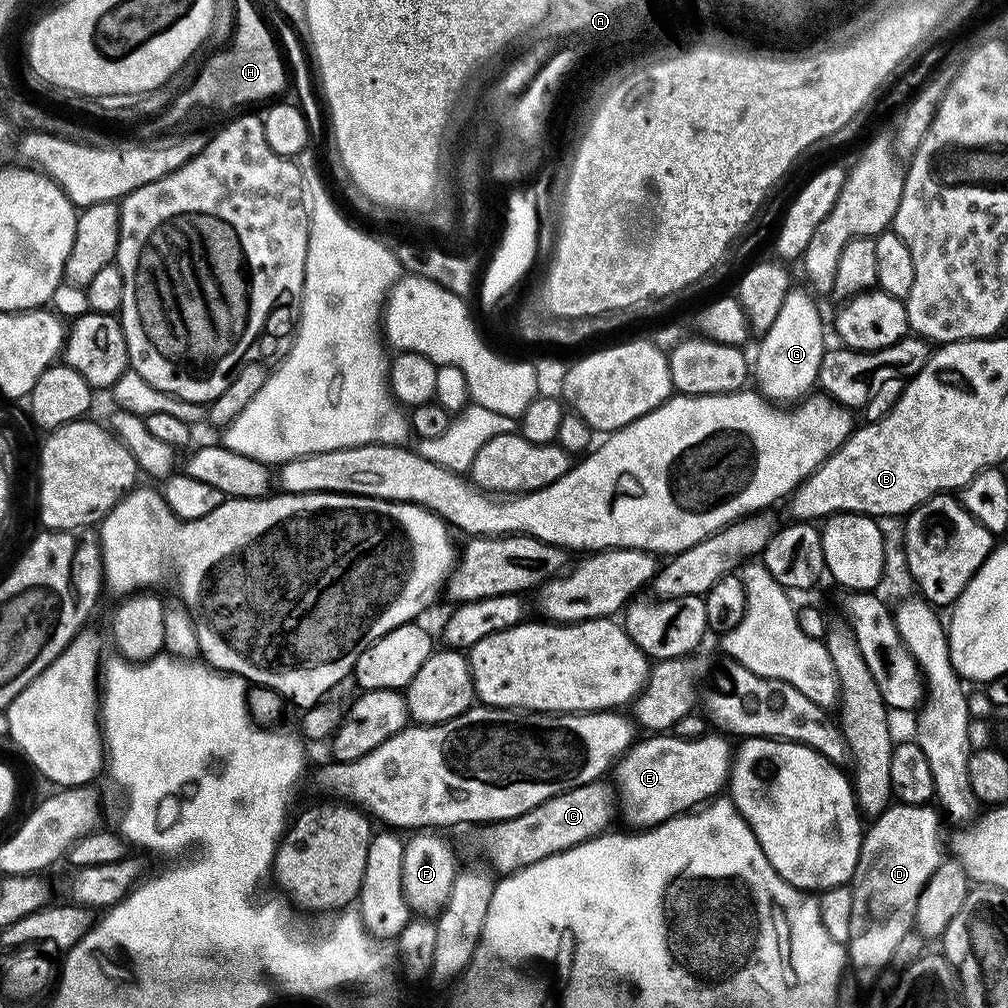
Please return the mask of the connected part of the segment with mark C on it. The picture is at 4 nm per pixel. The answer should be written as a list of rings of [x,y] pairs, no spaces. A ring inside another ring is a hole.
[[[603,779],[591,780],[534,806],[534,810],[526,810],[526,814],[483,825],[479,829],[480,852],[488,859],[484,859],[487,867],[497,868],[500,874],[511,874],[607,833],[612,815],[617,815],[618,800],[613,785],[604,783]]]

